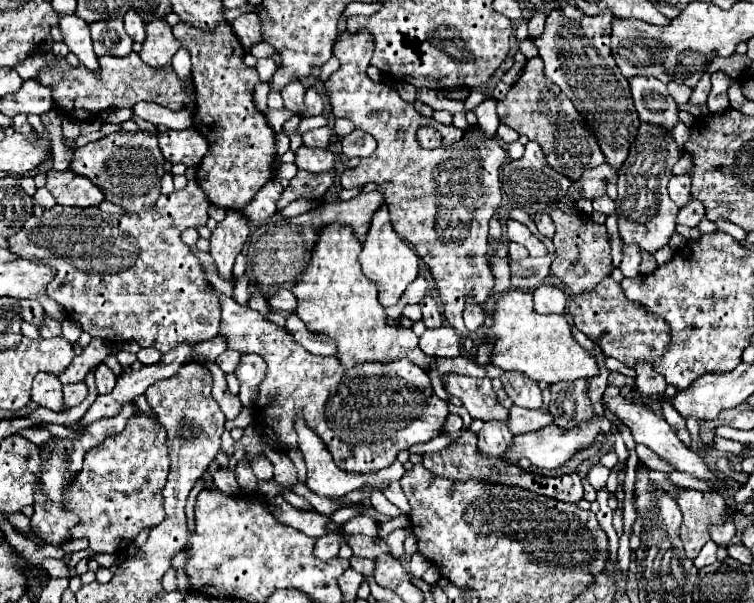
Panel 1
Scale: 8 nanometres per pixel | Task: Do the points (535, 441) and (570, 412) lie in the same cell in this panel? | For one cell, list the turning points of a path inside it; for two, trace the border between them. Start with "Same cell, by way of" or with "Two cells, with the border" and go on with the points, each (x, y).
Two cells, with the border (554, 423), (562, 431), (569, 431), (579, 426), (582, 421), (590, 421), (595, 415)

